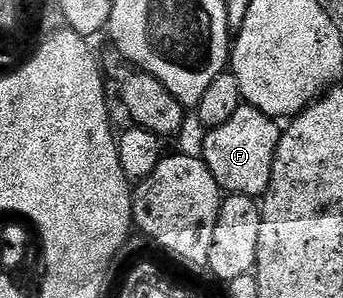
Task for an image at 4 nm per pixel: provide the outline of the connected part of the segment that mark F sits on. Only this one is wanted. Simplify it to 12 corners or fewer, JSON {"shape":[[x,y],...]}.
{"shape":[[244,104],[206,130],[224,194],[262,198],[281,125]]}

